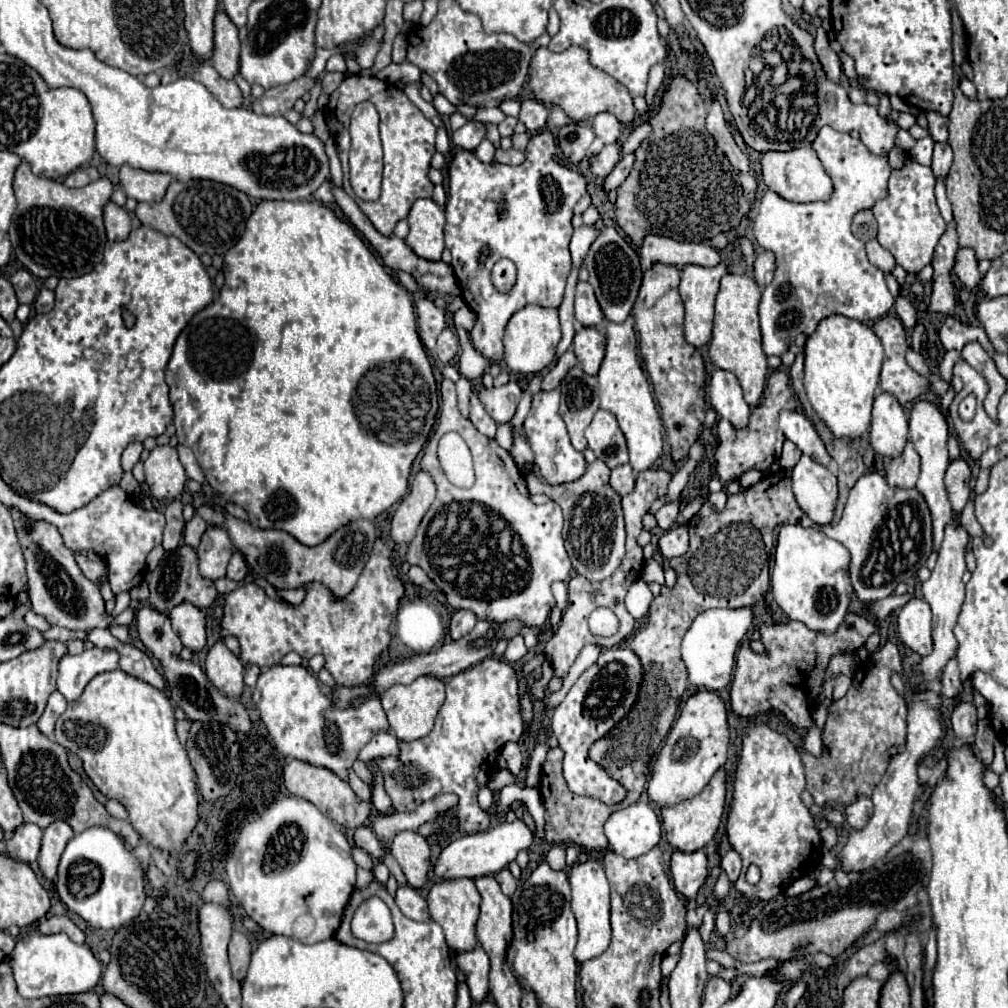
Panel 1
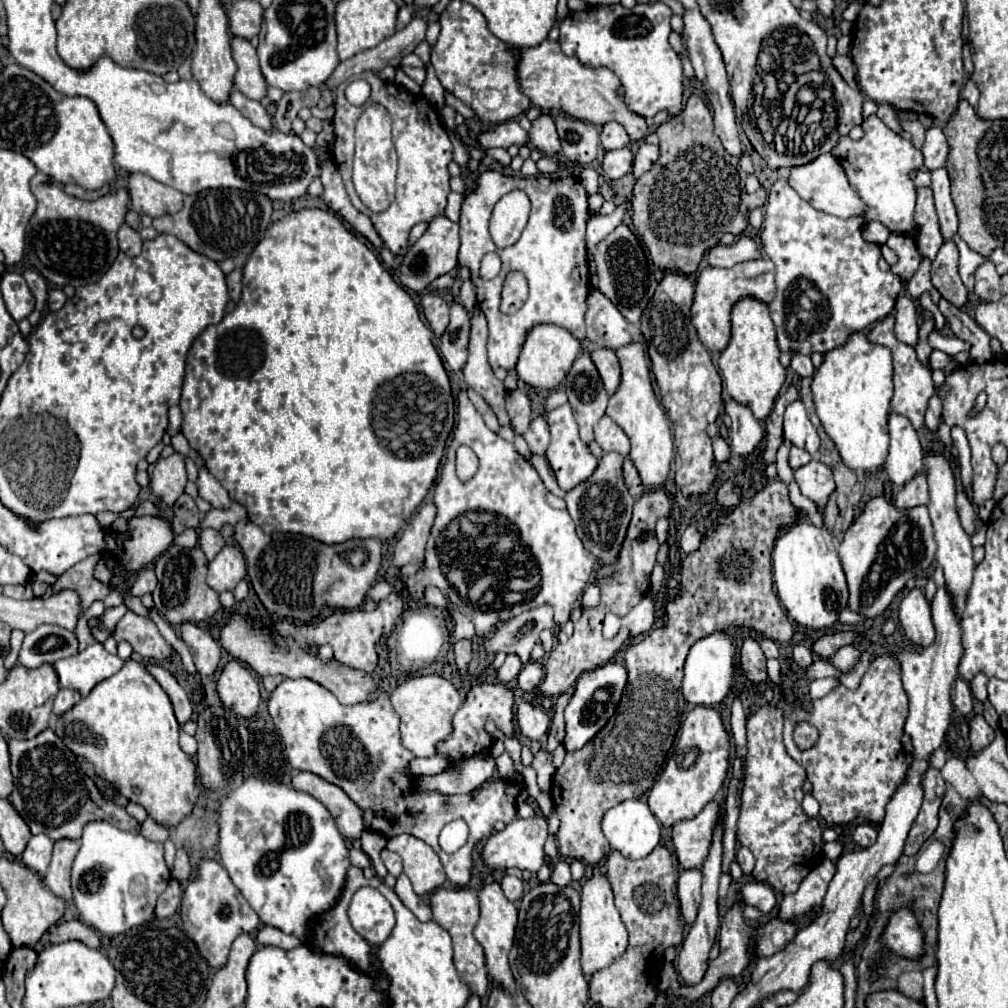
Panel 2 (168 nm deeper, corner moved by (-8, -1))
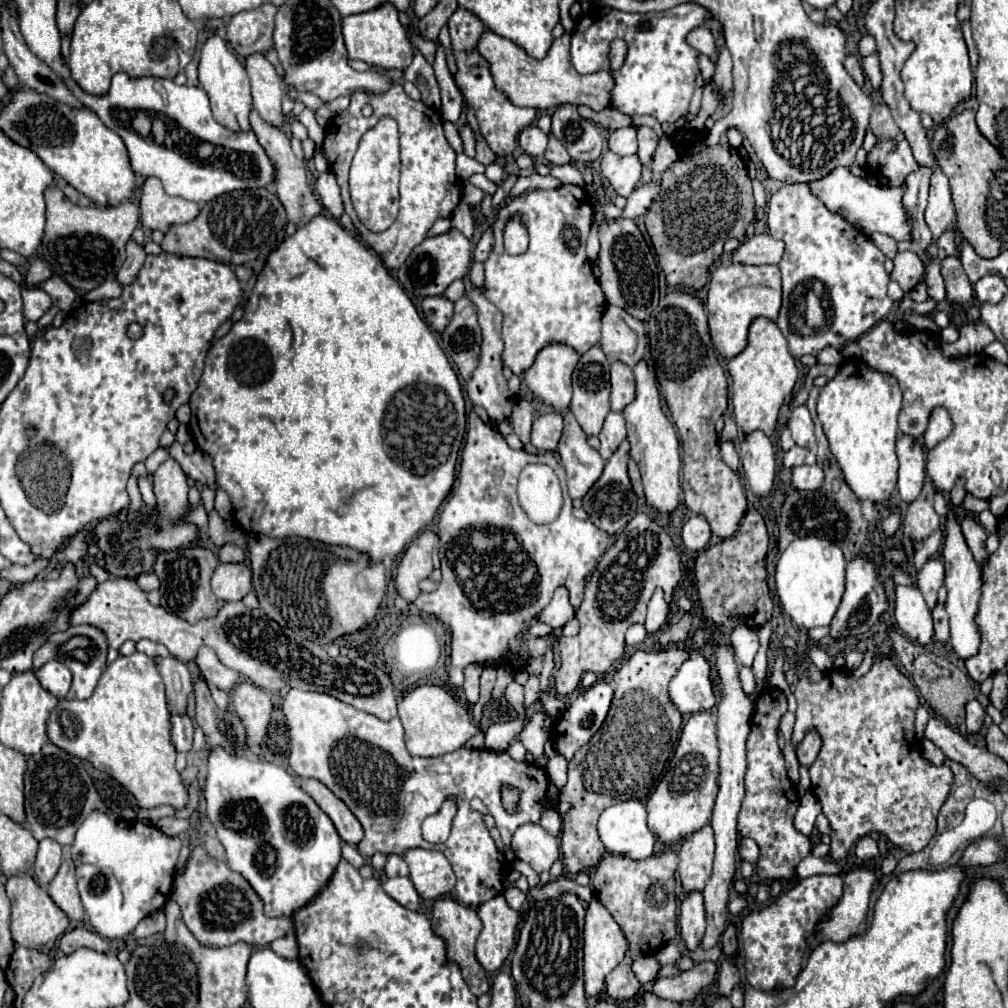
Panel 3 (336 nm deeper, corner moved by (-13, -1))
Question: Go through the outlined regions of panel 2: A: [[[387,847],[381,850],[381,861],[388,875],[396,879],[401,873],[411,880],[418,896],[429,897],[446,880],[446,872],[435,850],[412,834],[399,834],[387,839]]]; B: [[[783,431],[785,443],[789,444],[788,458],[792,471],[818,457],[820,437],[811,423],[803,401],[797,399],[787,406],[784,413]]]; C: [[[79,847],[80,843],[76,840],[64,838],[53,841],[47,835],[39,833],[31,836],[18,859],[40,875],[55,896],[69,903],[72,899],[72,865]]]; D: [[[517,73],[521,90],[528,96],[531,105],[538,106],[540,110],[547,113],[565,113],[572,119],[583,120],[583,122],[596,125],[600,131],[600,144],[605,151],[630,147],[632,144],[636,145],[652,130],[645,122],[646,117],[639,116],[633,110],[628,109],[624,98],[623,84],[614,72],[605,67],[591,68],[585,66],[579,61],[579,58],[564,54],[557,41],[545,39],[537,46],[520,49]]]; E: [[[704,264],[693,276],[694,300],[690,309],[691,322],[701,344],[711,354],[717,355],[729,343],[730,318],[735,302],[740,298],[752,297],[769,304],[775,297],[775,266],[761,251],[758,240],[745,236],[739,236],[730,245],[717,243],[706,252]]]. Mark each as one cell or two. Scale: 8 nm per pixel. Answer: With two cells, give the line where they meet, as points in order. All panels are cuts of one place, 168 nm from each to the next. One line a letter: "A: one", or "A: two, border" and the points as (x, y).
A: two, border (386, 848), (394, 851), (399, 856), (403, 872)
B: two, border (789, 445), (793, 444), (802, 447), (814, 457)
C: two, border (54, 841), (51, 859), (43, 877)
D: two, border (599, 128), (607, 121), (614, 120), (626, 131), (632, 143)
E: two, border (763, 254), (750, 260), (739, 261), (726, 268), (705, 265)

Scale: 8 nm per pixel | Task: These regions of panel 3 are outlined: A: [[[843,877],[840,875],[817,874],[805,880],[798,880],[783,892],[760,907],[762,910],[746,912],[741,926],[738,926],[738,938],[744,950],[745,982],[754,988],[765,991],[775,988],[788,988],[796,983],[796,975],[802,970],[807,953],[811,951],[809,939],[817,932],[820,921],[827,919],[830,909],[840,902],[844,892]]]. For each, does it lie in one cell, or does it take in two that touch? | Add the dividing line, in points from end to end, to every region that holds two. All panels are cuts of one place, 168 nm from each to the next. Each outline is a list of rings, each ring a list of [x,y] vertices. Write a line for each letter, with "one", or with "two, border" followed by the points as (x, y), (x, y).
A: one

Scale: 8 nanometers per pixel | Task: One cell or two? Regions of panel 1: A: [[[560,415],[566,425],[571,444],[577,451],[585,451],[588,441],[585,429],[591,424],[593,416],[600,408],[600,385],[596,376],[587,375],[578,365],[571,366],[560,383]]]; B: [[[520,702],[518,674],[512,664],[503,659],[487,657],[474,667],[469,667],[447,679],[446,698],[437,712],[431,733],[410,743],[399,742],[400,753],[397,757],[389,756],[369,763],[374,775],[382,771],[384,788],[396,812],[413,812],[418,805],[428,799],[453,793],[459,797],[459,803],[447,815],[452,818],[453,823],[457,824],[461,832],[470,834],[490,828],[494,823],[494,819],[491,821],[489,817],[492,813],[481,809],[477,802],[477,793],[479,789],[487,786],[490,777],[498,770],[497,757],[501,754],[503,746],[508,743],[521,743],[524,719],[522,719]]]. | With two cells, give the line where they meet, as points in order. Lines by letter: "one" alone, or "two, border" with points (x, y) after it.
A: one
B: one

